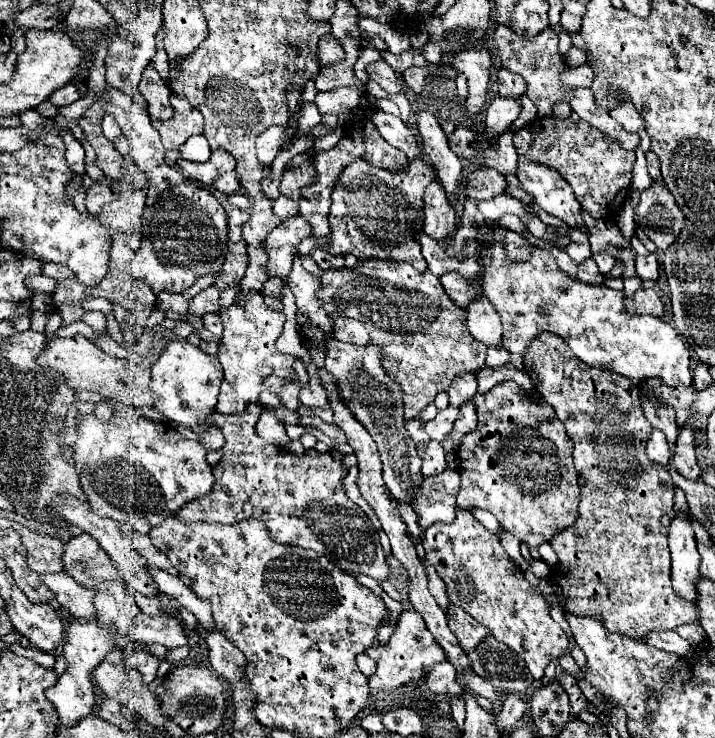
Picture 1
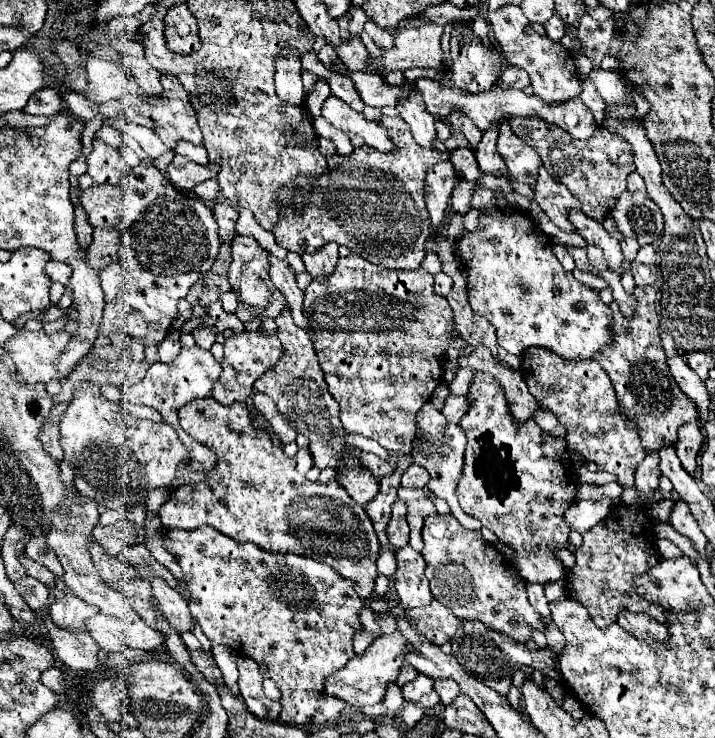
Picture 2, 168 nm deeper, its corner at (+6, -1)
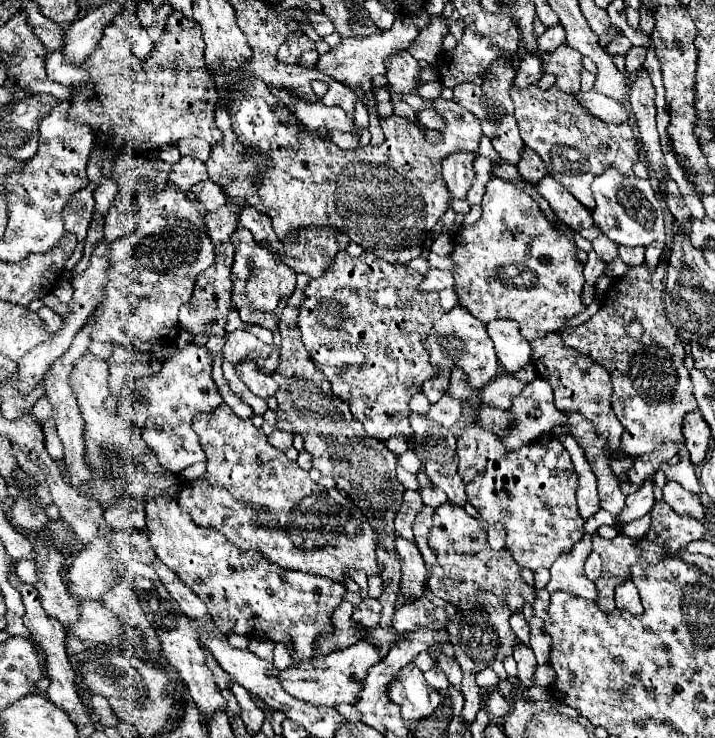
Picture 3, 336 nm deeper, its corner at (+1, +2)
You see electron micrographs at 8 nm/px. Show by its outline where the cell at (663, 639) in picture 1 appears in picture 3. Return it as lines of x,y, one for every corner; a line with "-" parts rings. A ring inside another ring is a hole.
625,581
623,585
619,585
619,589
615,589
615,601
617,601
617,609
621,611
629,611
631,615
639,615
643,611
637,587
633,585
633,581

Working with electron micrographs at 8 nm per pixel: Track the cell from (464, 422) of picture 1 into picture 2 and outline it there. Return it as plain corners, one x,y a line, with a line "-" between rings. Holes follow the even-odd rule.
427,402
418,414
416,428
416,438
414,438
414,448
412,448
412,458
414,464
422,466
428,474
430,480
426,484
428,490
432,490
438,498
446,500
452,514
466,526
466,528
474,528
480,530
480,522
476,522
474,518
466,516
456,500
456,484
458,484
458,476
462,474
462,454
466,448
466,436
462,432
462,428
458,424
450,424
444,418
444,415
431,402

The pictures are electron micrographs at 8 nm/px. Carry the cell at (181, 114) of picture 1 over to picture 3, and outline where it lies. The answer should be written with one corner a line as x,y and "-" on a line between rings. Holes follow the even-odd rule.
174,11
167,19
163,41
151,51
145,63
135,65
135,57
127,47
127,39
121,29
107,25
103,37
83,63
89,73
89,81
73,89
69,115
79,123
89,123
99,147
99,161
105,155
145,155
155,151
157,145
175,145
185,137
201,137
209,145
221,139
221,133
213,121
213,109
217,105
217,93
207,75
199,71
205,67
203,37
195,21
185,21
183,13
-
169,35
177,45
169,49
-
187,41
189,47
179,45
-
165,43
165,49
163,49
-
173,51
175,55
169,55
-
87,113
93,113
90,117

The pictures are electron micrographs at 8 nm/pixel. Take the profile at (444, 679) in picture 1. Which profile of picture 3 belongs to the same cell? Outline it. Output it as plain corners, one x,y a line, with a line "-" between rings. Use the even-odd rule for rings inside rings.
409,663
391,683
389,697
401,707
401,717
405,721
429,717
441,703
441,695
427,685
423,673
413,663

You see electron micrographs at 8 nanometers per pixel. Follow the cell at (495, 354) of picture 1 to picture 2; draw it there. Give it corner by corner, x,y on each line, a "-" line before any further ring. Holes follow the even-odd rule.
460,368
458,374
454,376
454,380
448,384
450,394
454,394
454,396
466,394
468,388
470,388
470,382
472,382
472,378
474,378
474,374
476,374
476,372
474,372
472,368

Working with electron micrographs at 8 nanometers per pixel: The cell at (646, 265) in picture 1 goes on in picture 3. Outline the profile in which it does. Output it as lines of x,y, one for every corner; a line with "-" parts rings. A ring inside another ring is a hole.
659,241
647,245
647,251
645,251
645,265
647,265
649,269
655,269
655,267
661,263
663,251
665,251
665,245
659,243

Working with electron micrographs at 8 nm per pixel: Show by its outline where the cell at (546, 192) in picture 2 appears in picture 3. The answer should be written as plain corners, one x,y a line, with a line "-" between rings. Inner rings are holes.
523,149
523,157
521,161
517,163
517,169
519,169
519,175
529,181
531,185
537,185
541,181
541,177
545,177
545,165
543,165
543,159
531,151
531,149

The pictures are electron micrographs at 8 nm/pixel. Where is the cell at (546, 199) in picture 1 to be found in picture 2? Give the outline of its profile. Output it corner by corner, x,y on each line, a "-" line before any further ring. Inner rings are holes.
508,120
498,122
496,148
498,148
498,154
502,156
502,160
506,162
510,174
518,182
524,182
528,186
532,186
536,182
538,166
542,164
540,156
530,146
526,146
518,136
514,136

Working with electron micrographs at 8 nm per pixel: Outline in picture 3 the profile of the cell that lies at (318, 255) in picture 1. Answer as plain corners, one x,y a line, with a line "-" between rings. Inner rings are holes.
303,229
299,241
287,245
283,241
283,257
277,257
279,263
285,263
297,273
305,273
311,279
317,279
331,267
335,255
345,249
349,237
339,233
339,229

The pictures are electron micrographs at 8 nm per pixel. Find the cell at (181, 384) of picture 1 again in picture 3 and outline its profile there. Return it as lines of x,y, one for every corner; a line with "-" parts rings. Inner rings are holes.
191,341
165,359
157,375
137,381
135,391
141,397
141,403
147,407
143,439
155,451
157,461
171,473
181,473
185,467
197,461
205,461
199,437
191,429
191,419
195,413
215,409
215,405
221,405
223,401
211,379
211,363
213,359
207,345

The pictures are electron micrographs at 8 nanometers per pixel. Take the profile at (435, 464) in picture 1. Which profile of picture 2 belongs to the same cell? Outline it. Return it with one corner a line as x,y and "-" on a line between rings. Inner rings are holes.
412,464
402,474
402,486
406,486
406,488
424,488
426,482
428,482
428,474
416,464

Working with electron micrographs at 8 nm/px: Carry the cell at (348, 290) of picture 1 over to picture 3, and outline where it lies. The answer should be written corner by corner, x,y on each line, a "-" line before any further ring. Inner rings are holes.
339,251
331,269
327,269
323,277
313,279
305,289
307,299
299,315
305,349
313,357
315,367
329,379
333,393
349,405
351,415
365,427
367,435
379,441
387,441
393,435
411,439
409,401
415,393
421,393
421,385
435,375
423,339
431,333
433,321
445,315
445,309
437,293
423,293
419,289
423,279
423,273
407,265
391,265
373,253
349,257
345,251

